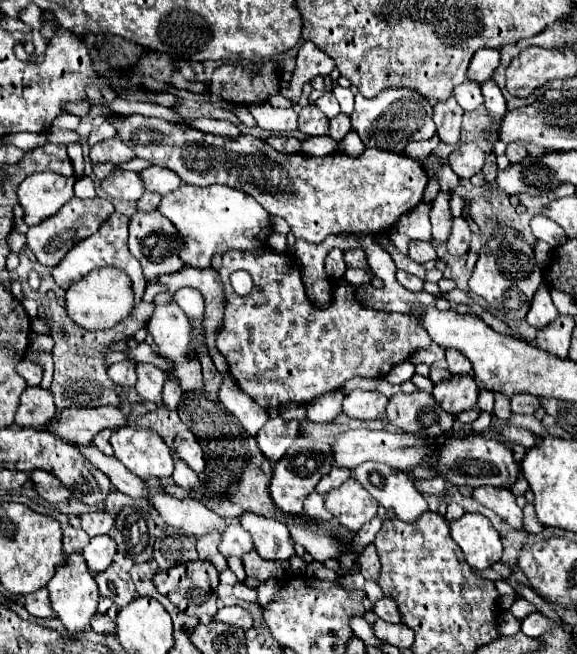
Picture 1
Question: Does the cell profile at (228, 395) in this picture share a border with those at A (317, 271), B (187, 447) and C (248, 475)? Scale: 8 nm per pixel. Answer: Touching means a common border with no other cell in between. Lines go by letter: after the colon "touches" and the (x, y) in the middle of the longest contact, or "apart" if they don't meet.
A: apart
B: apart
C: touches (233, 416)

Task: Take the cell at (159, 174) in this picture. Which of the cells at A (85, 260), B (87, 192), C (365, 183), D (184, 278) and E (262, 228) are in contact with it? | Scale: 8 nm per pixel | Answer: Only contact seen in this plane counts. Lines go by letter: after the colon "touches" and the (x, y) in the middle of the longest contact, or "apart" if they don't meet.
A: apart
B: apart
C: touches (170, 170)
D: apart
E: touches (172, 190)

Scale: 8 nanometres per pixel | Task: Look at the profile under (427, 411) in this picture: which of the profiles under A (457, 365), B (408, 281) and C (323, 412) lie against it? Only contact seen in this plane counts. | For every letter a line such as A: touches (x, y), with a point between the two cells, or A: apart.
A: apart
B: apart
C: apart

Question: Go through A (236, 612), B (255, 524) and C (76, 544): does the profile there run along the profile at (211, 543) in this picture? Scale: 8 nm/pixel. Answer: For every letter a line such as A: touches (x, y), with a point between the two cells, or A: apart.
A: apart
B: apart
C: apart

